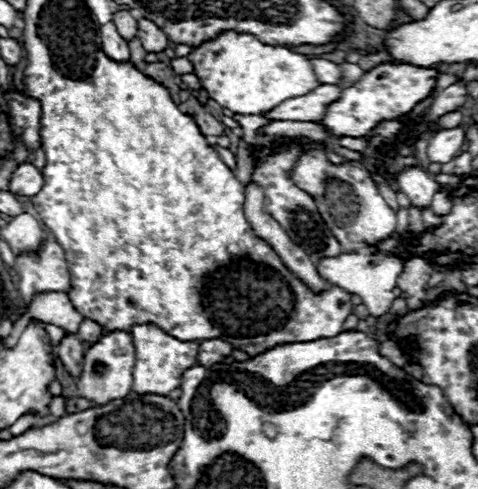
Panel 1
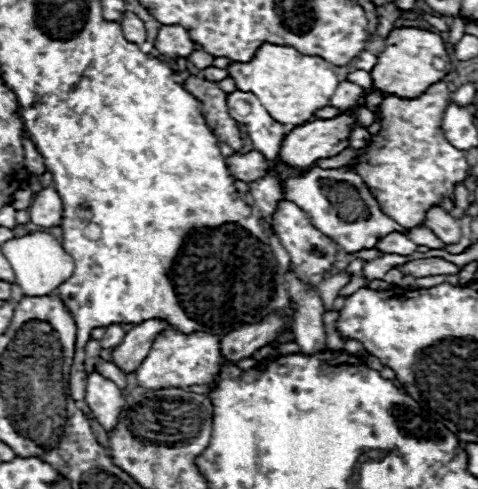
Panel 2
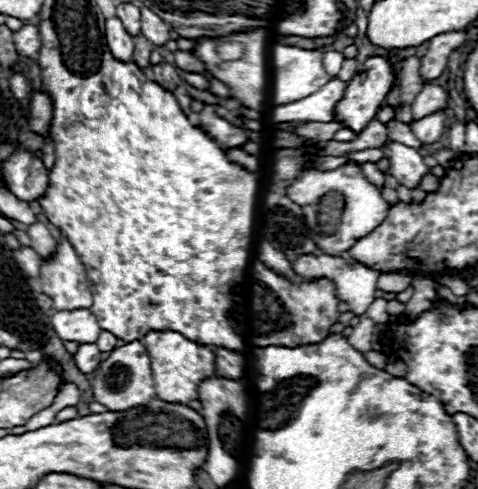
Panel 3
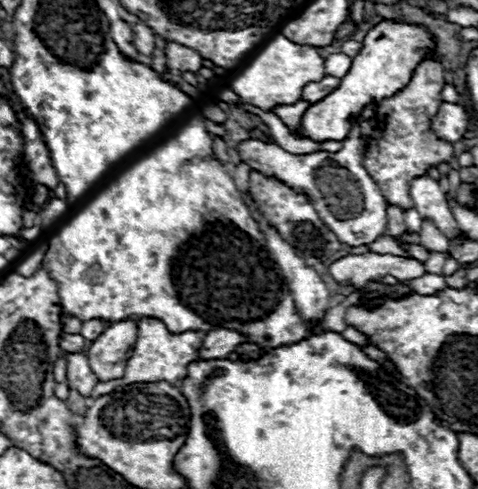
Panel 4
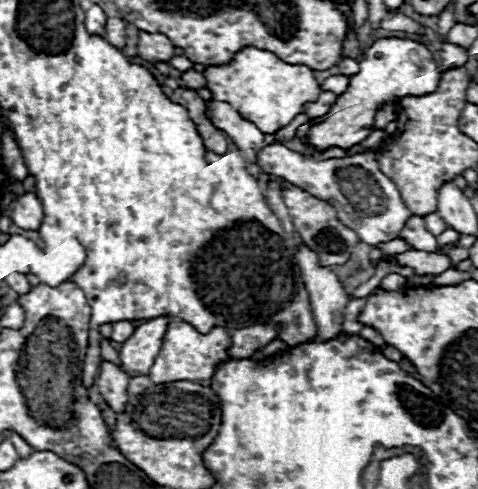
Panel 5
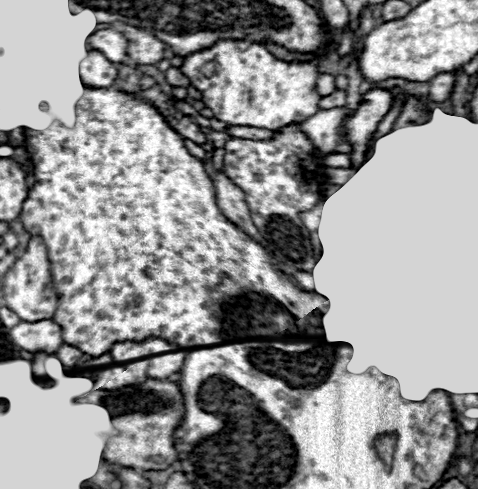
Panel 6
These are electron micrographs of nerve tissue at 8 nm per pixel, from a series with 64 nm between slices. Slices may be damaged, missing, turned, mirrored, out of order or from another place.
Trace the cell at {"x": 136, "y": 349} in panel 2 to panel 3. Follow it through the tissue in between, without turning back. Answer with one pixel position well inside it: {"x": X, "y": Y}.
{"x": 123, "y": 381}

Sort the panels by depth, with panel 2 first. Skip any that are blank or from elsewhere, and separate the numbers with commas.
2, 5, 4, 1, 3, 6

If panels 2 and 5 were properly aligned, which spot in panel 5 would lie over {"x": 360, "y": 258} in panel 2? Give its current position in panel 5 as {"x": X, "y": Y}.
{"x": 376, "y": 250}

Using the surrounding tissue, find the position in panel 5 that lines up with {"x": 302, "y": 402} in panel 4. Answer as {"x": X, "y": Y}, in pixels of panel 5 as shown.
{"x": 323, "y": 399}

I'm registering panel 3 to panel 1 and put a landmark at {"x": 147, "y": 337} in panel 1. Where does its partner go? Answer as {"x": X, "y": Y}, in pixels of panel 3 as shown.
{"x": 163, "y": 341}

